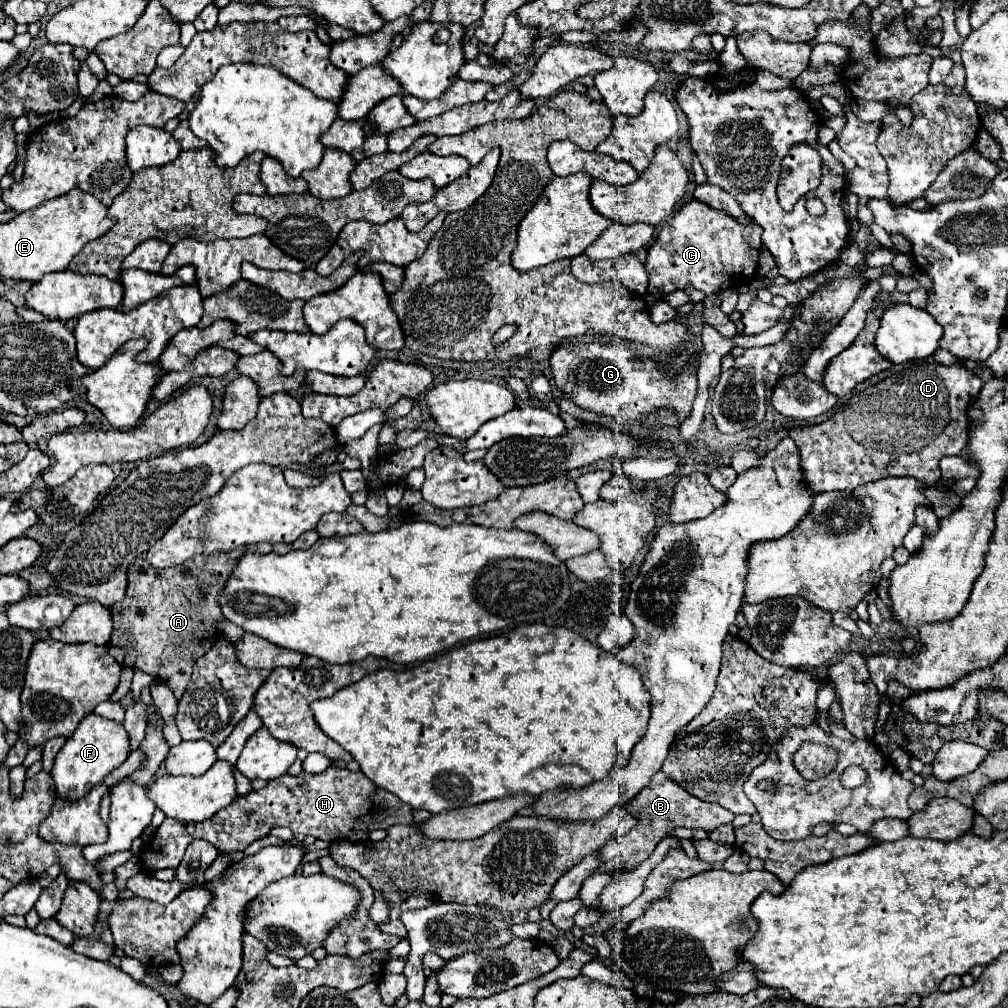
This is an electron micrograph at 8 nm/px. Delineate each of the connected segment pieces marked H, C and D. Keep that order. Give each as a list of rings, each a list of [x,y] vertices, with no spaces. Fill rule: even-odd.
[[[331,765],[321,775],[283,775],[281,779],[269,781],[261,791],[249,791],[245,797],[237,797],[229,807],[217,811],[217,815],[201,823],[165,819],[157,829],[153,841],[155,849],[141,851],[141,863],[149,871],[167,867],[175,869],[193,839],[207,839],[219,853],[233,853],[243,851],[257,839],[263,839],[273,827],[289,827],[293,833],[313,835],[315,839],[335,843],[345,839],[349,831],[387,831],[393,825],[405,825],[413,821],[413,809],[397,795],[377,787],[373,789],[373,783],[361,771],[353,773],[349,769],[337,769]]]
[[[697,199],[685,203],[659,231],[657,241],[649,247],[645,269],[649,273],[649,293],[675,291],[693,285],[705,295],[735,289],[751,283],[757,271],[761,243],[761,227],[757,223],[743,225],[731,219],[727,211],[717,211]]]
[[[931,357],[893,365],[889,371],[881,371],[877,377],[859,383],[827,421],[813,425],[801,423],[789,431],[799,447],[805,487],[813,493],[853,491],[863,483],[883,477],[913,477],[927,487],[935,485],[939,481],[939,459],[945,455],[961,455],[967,445],[967,409],[981,385],[981,377],[963,363],[939,365]]]

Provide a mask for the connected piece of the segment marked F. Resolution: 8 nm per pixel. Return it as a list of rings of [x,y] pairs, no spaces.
[[[89,713],[77,725],[77,731],[67,739],[67,743],[55,757],[51,775],[55,781],[57,795],[63,799],[81,799],[91,791],[93,785],[101,783],[113,769],[117,769],[129,757],[129,753],[131,747],[129,747],[129,735],[125,727],[117,721]]]

